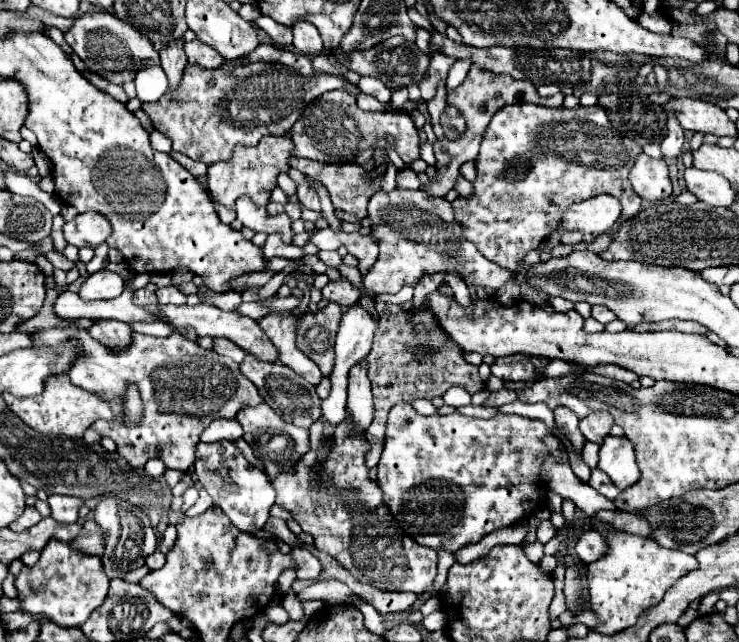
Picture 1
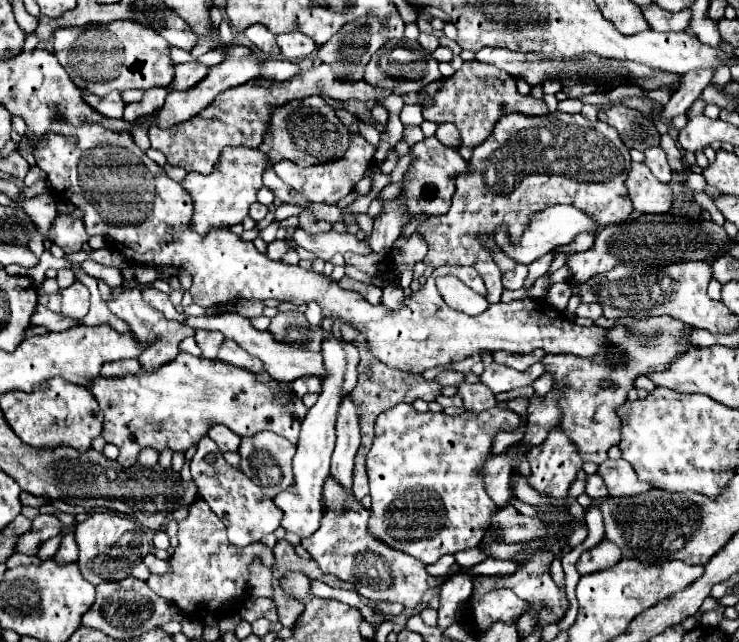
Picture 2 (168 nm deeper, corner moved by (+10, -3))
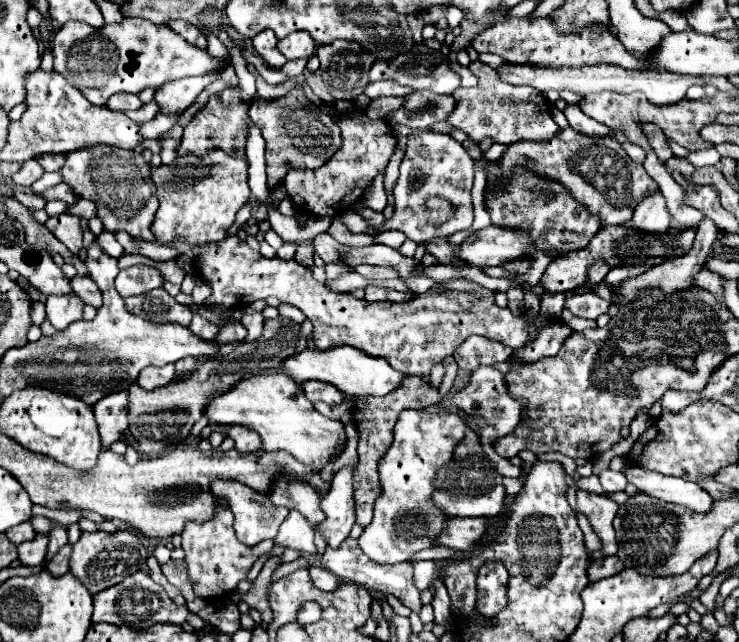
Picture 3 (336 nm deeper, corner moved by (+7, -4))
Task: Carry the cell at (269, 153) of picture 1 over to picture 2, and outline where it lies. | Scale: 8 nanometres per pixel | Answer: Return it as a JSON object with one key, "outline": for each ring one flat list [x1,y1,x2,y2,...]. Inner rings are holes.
{"outline":[[229,146,221,152,211,174,187,174,187,178,183,180,183,188,193,198,193,228,199,234,205,234,211,228,227,228,233,224,241,224,243,218,249,214,249,206,257,200,257,192,263,188,261,174,267,170,267,166,269,160,263,152]]}

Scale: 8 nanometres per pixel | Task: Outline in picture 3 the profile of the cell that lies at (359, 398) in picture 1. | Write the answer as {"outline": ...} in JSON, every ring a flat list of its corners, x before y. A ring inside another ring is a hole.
{"outline":[[354,467,340,469,334,479,332,487,322,501,322,511,326,519,320,523,320,531,328,547,336,549,350,533,356,517,354,517,354,489,352,489,352,471]]}

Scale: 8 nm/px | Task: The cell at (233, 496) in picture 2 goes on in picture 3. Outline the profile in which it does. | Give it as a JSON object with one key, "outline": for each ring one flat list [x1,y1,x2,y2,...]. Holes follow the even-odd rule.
{"outline":[[214,481,212,483,212,493,228,503,230,511,234,513,236,537,244,545,256,545,264,539,274,539,276,533,278,533,278,527,284,521,284,517,288,517,288,509,272,505,272,501,268,501,266,495,260,495,254,489,250,489,246,485,240,485,238,481]]}

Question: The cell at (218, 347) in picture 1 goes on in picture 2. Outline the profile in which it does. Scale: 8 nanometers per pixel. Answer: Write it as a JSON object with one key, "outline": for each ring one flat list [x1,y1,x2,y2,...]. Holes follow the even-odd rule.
{"outline":[[195,330,195,340,197,340,197,346,201,348,203,356,205,358,217,358,217,352,223,344,223,336,221,332,209,332,209,330]]}

